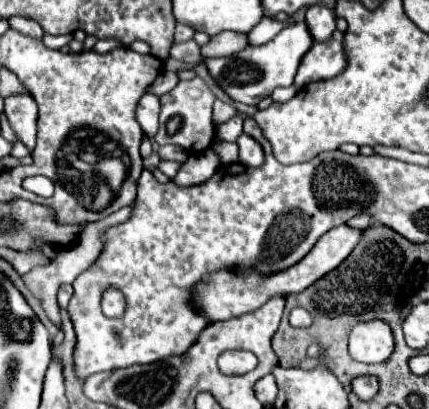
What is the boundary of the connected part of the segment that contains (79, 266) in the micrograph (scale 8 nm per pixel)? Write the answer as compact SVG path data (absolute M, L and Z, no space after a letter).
M126 206L126 208L122 208L122 210L114 212L114 214L110 214L108 218L104 218L104 220L100 220L100 222L92 222L92 224L88 224L88 228L86 228L86 232L82 234L78 246L74 246L74 248L70 248L70 250L62 250L62 252L58 252L58 256L52 258L50 264L46 264L46 266L36 266L36 268L32 268L30 272L26 272L26 274L22 276L24 284L28 286L28 290L30 290L30 292L42 302L42 308L44 308L46 316L48 316L54 324L60 322L60 308L58 308L58 302L56 302L58 288L60 288L62 284L72 284L72 282L76 280L76 276L78 276L80 272L84 272L84 270L96 260L96 256L100 254L100 248L102 248L102 244L100 244L100 236L102 236L102 232L104 232L104 228L128 220L130 212L132 212L132 206Z

